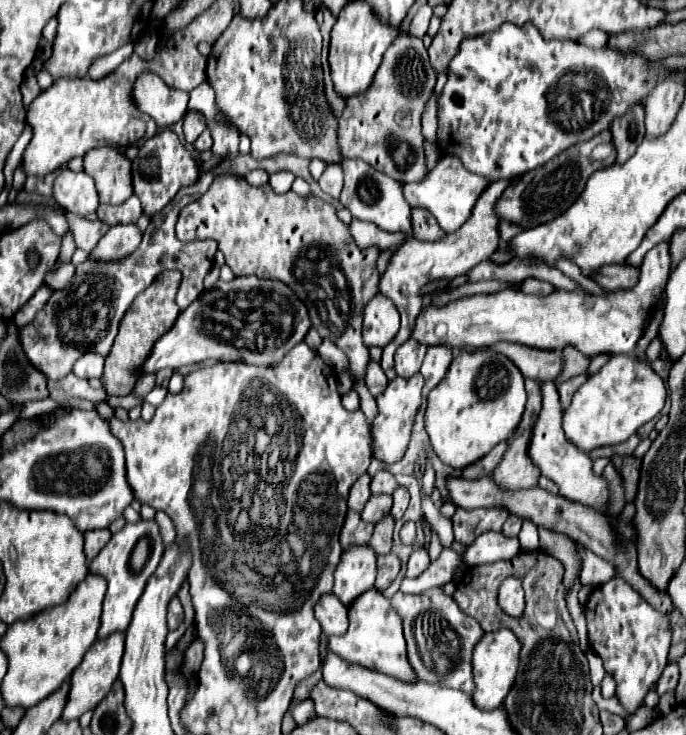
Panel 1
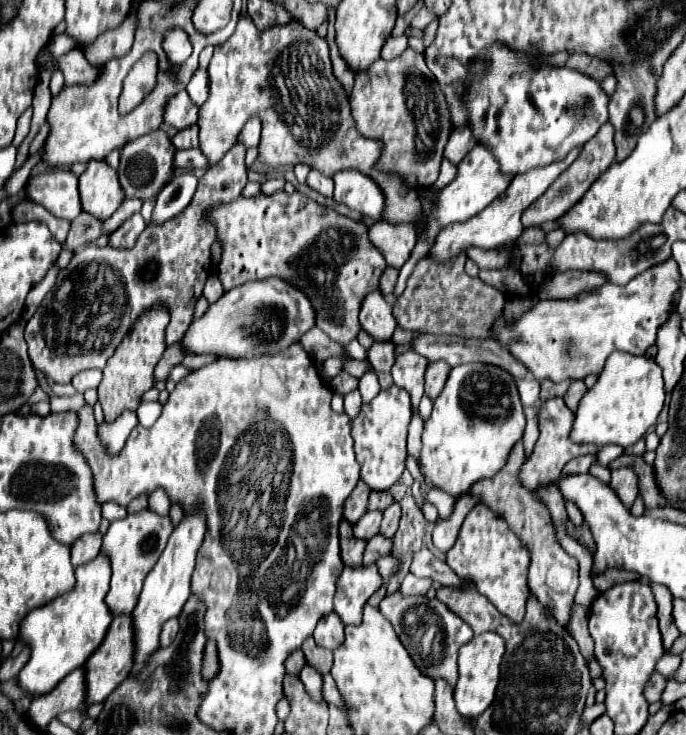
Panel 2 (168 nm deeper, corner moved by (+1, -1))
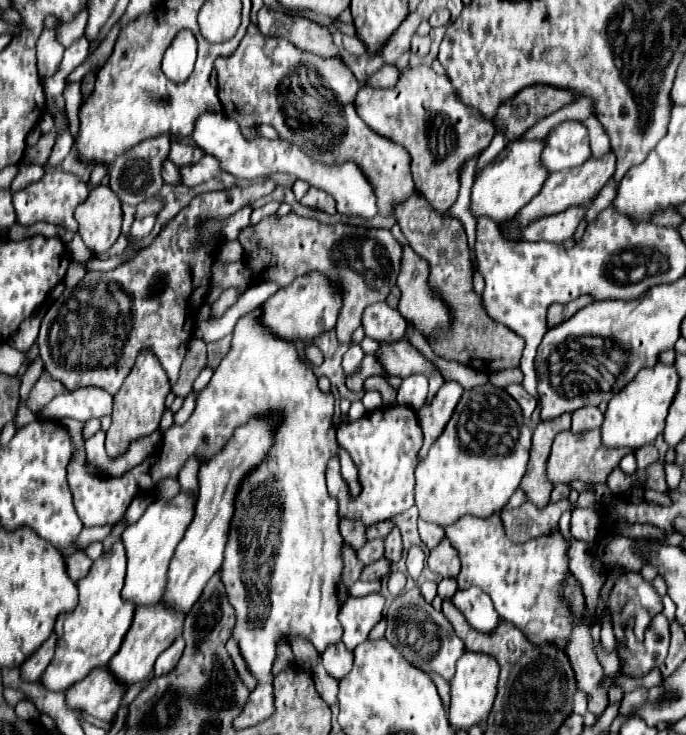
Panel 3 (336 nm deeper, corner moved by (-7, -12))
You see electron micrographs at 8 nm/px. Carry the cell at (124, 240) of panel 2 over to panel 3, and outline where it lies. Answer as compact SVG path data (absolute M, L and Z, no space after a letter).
M145 216L145 218L137 218L133 228L131 228L131 240L137 240L137 238L143 238L151 232L155 224L155 216Z

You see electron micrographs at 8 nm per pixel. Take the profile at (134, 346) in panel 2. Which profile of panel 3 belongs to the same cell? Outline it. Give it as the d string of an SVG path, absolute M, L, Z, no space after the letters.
M141 352L131 374L125 378L121 390L115 394L115 404L111 414L113 422L111 422L111 428L107 430L107 440L105 440L105 450L109 458L119 458L121 454L127 452L133 440L145 438L159 428L161 414L165 410L165 398L169 392L171 392L169 378L163 372L157 358L151 352Z

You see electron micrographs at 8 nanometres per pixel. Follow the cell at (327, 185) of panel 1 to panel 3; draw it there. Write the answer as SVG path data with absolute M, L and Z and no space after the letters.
M309 188L309 192L301 198L301 204L309 208L317 208L327 214L335 214L335 200L327 192L317 190L317 188Z

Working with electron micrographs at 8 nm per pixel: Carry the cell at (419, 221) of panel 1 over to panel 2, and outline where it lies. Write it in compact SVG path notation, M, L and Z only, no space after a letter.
M249 15L239 17L235 33L225 41L223 45L215 47L213 59L209 63L209 99L199 109L199 139L201 139L201 151L207 155L209 165L217 159L222 159L225 151L229 151L241 131L247 117L259 117L261 119L261 143L259 143L259 155L257 161L269 165L269 167L285 167L285 165L297 165L305 163L311 169L321 171L327 177L333 177L343 167L355 167L367 175L371 175L377 185L385 193L385 221L397 221L397 223L411 223L419 225L423 219L421 201L417 201L415 189L409 189L403 181L399 181L395 175L385 175L373 171L373 163L379 157L381 143L375 139L367 139L361 133L357 133L351 111L349 111L349 99L345 95L343 87L331 73L331 61L329 61L329 47L323 37L317 35L317 31L307 29L305 25L291 21L289 25L275 25L267 31L259 31L253 21L249 21Z

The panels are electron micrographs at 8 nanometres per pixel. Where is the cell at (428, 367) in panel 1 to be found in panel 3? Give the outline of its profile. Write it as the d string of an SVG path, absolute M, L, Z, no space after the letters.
M445 382L441 390L435 394L435 398L417 412L419 426L423 430L423 445L419 451L420 461L429 452L431 444L441 436L445 424L453 414L453 408L457 406L457 400L461 398L461 392L463 392L461 384Z

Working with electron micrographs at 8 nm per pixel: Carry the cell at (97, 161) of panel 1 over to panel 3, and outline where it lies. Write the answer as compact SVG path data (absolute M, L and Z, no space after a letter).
M95 186L89 198L77 208L75 216L79 224L77 234L93 256L107 252L121 234L121 202L107 186Z

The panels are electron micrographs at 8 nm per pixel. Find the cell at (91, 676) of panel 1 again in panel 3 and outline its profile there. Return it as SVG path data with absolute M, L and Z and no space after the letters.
M161 602L151 604L151 606L137 606L133 624L121 644L121 650L109 662L109 668L117 676L117 680L123 680L125 684L131 686L133 682L141 682L141 680L149 678L153 674L153 664L155 664L157 656L165 648L169 648L169 644L173 644L173 640L177 640L181 636L183 622L185 622L185 616L181 616L181 612L173 612L173 608L165 608L165 604L161 604Z

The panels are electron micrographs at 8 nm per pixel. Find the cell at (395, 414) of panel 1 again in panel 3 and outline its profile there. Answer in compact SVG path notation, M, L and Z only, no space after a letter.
M381 406L379 410L367 412L363 418L337 428L337 444L351 454L353 462L359 468L363 486L363 492L357 498L351 498L347 492L339 492L339 462L335 460L335 456L329 460L325 472L327 490L333 498L337 498L341 518L371 526L381 520L391 520L393 516L407 512L415 504L415 468L419 464L423 432L413 408Z

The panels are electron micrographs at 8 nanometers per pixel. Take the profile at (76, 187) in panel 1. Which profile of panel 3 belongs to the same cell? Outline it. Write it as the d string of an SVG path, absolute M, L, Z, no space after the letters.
M49 168L39 182L33 182L33 184L29 184L23 190L13 194L17 224L31 226L31 224L37 224L37 222L49 222L49 224L55 224L55 226L63 226L71 232L77 232L77 222L73 218L73 212L87 196L89 196L89 188L87 188L85 182L77 180L77 176L63 172L63 170Z

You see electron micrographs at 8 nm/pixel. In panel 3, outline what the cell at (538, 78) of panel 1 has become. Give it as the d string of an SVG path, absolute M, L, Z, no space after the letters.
M575 120L559 124L553 132L549 132L545 140L547 142L541 160L549 168L549 172L581 166L591 158L587 128Z

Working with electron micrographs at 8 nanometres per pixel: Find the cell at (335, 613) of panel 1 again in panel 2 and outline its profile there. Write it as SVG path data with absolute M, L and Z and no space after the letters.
M329 613L325 617L321 617L321 621L317 623L317 629L315 629L315 641L317 645L325 647L325 649L337 649L341 643L343 643L343 623L341 619L337 617L337 613Z

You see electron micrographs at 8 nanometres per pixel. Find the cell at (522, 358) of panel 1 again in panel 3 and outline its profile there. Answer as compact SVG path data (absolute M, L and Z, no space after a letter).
M401 338L393 344L381 342L375 358L383 366L387 376L399 376L399 378L405 378L405 376L411 376L411 374L429 376L435 370L435 366L429 360L425 360L411 346L411 342L407 338Z

